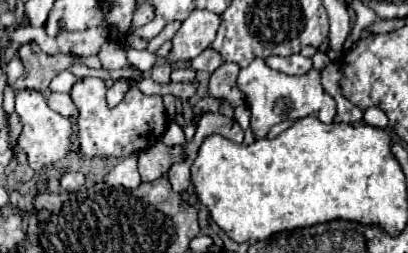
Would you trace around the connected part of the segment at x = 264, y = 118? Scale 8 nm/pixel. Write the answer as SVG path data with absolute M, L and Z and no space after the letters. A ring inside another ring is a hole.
M255 58L247 67L240 69L237 84L246 96L251 111L251 131L257 139L263 139L269 129L285 119L301 119L307 115L315 115L323 123L331 123L335 117L335 101L321 87L321 73L311 69L309 73L295 77L273 71L265 59Z

